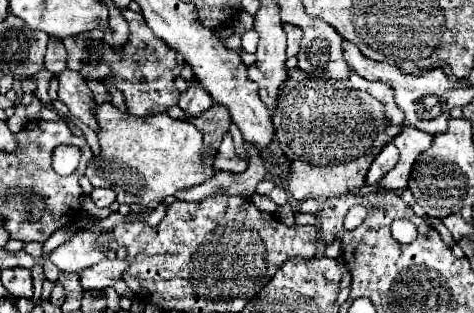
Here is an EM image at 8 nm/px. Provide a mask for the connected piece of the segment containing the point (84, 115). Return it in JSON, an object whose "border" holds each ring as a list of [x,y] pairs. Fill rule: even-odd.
{"border":[[[65,69],[57,75],[57,81],[59,81],[59,101],[63,101],[77,119],[81,119],[95,131],[97,123],[91,113],[95,107],[95,99],[81,73]]]}

